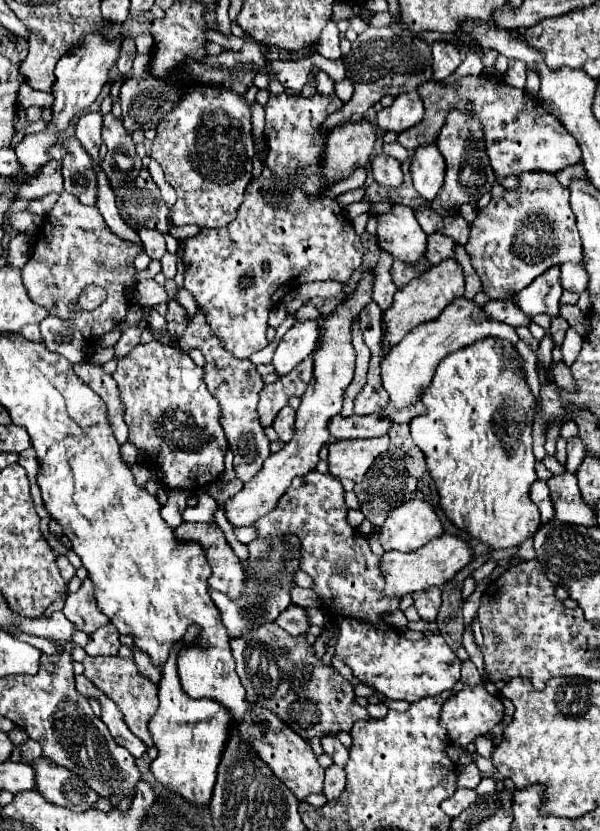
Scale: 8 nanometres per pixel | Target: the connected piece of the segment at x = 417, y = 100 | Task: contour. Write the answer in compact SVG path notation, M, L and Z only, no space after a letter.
M418 90L400 94L390 108L378 112L378 128L404 132L424 118L424 104Z

